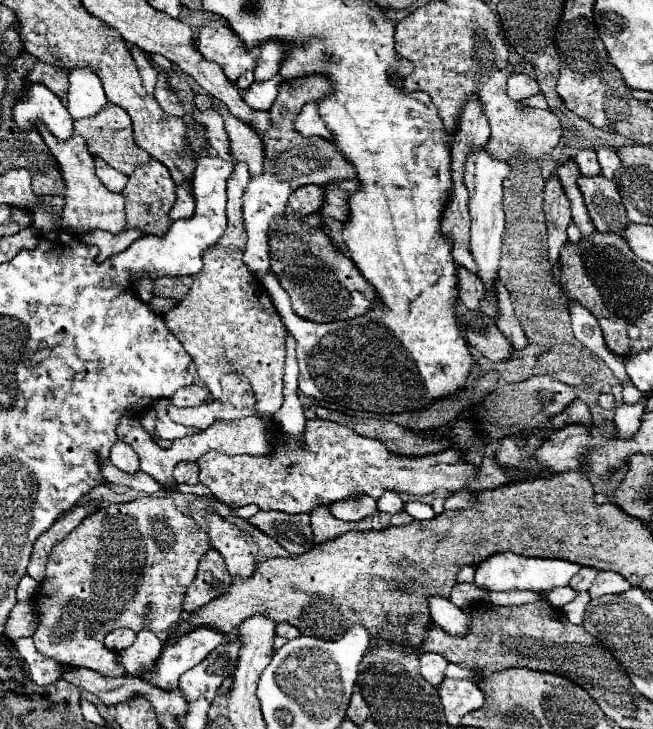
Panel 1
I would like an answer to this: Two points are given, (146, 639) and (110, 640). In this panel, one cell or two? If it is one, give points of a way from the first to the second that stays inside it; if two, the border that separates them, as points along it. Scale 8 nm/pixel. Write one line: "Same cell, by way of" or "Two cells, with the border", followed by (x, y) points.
Two cells, with the border (117, 652), (124, 651), (125, 649), (128, 649), (131, 645), (133, 645), (136, 639), (136, 632)

